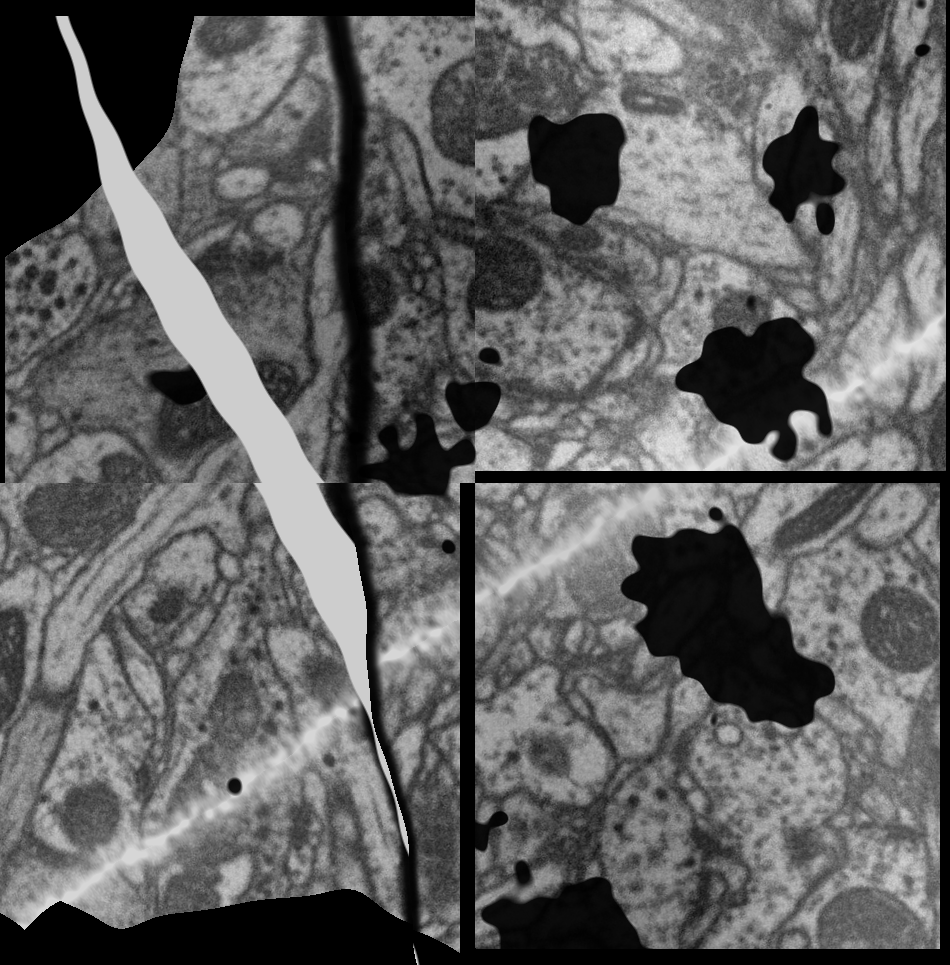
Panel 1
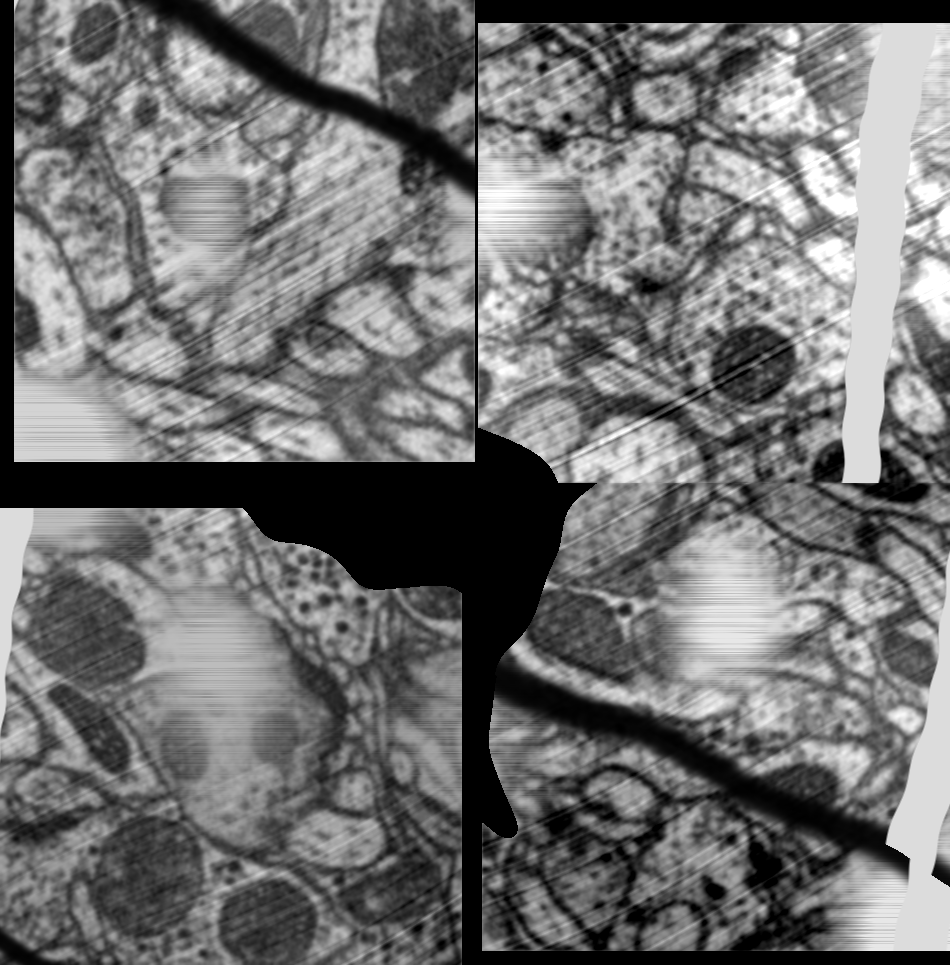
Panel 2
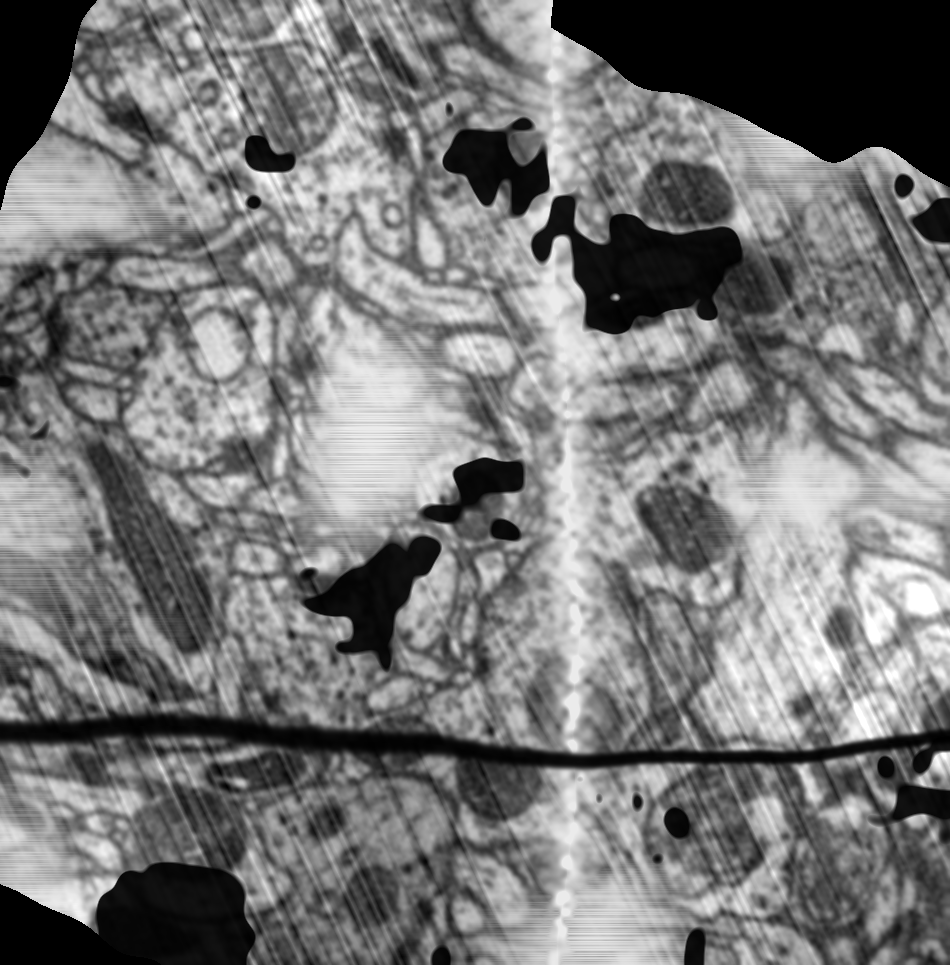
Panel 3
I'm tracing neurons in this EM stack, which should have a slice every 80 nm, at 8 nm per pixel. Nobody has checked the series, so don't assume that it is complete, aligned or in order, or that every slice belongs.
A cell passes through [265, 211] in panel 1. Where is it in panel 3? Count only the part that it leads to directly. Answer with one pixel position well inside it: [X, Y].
[467, 916]

